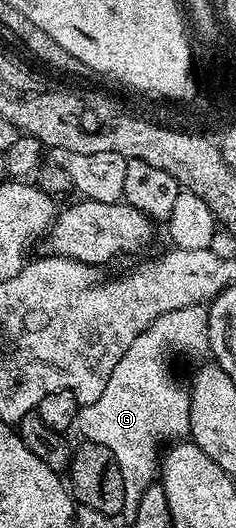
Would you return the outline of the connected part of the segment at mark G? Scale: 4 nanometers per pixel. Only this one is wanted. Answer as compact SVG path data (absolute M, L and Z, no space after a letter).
M200 304L198 306L186 306L185 308L177 308L173 312L165 312L159 319L152 324L145 332L141 332L141 336L137 336L137 340L133 340L133 344L129 344L129 349L125 352L125 356L121 356L121 360L117 360L117 368L113 368L113 373L109 375L109 384L105 384L105 392L101 392L98 400L93 400L93 404L79 407L79 416L77 419L77 430L83 433L82 437L88 442L96 442L97 444L105 444L105 448L109 448L109 452L113 452L113 456L117 460L117 464L121 468L121 476L125 480L125 504L124 511L134 512L137 504L143 495L143 489L152 485L157 478L157 454L155 458L155 449L159 446L159 437L162 434L179 434L175 436L183 436L191 429L189 424L189 404L191 403L191 391L186 385L183 386L170 374L171 366L167 363L167 353L170 352L171 346L175 350L183 350L186 346L191 346L194 342L199 344L206 343L207 333L209 332L209 316L207 315L208 307Z

